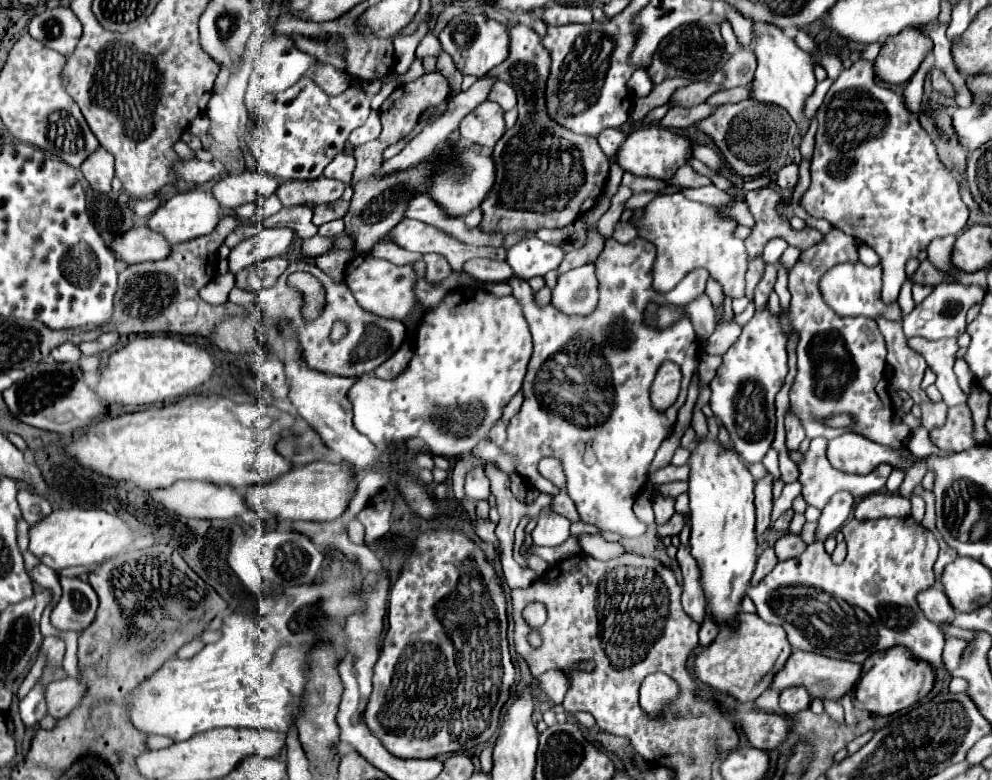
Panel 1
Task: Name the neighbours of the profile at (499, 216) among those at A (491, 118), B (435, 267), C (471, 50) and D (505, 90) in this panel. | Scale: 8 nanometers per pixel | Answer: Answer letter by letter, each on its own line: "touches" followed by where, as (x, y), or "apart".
A: touches (498, 140)
B: apart
C: touches (507, 55)
D: touches (513, 89)

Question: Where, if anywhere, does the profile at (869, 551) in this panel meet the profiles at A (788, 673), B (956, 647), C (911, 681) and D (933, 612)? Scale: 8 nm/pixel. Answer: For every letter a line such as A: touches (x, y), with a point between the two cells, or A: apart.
A: touches (827, 656)
B: touches (941, 656)
C: touches (908, 651)
D: touches (920, 608)

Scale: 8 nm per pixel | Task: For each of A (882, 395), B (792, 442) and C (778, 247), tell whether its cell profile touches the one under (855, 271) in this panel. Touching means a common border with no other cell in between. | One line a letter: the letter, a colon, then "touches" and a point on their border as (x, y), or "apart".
A: touches (829, 305)
B: apart
C: apart

